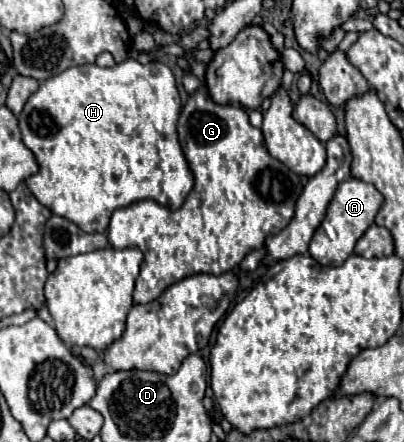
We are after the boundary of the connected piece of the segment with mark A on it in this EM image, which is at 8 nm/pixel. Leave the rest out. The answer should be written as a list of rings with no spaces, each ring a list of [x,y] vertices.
[[[361,179],[343,181],[337,187],[337,191],[327,207],[325,219],[321,221],[319,229],[315,231],[315,235],[311,239],[309,255],[321,265],[341,265],[345,261],[345,257],[349,257],[353,253],[353,247],[361,239],[365,229],[369,229],[369,225],[375,221],[375,215],[377,215],[381,203],[383,203],[383,195],[373,185],[369,185]]]

